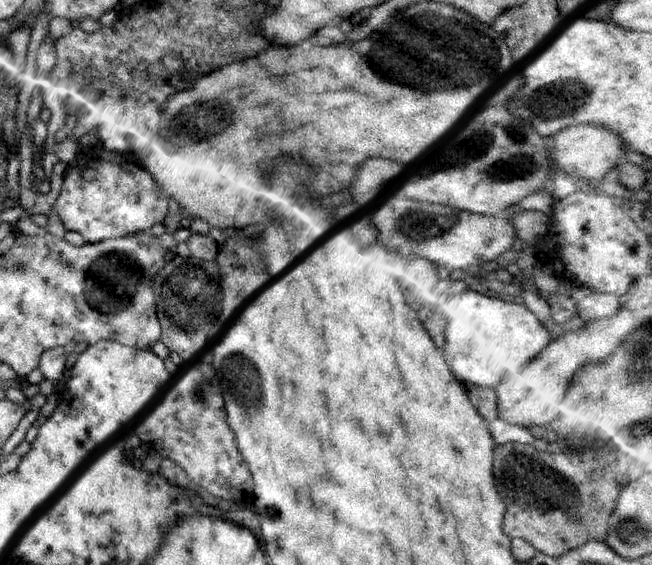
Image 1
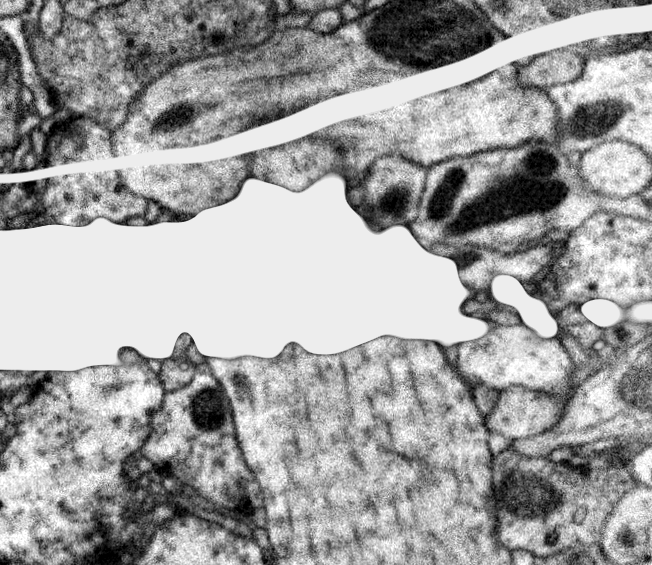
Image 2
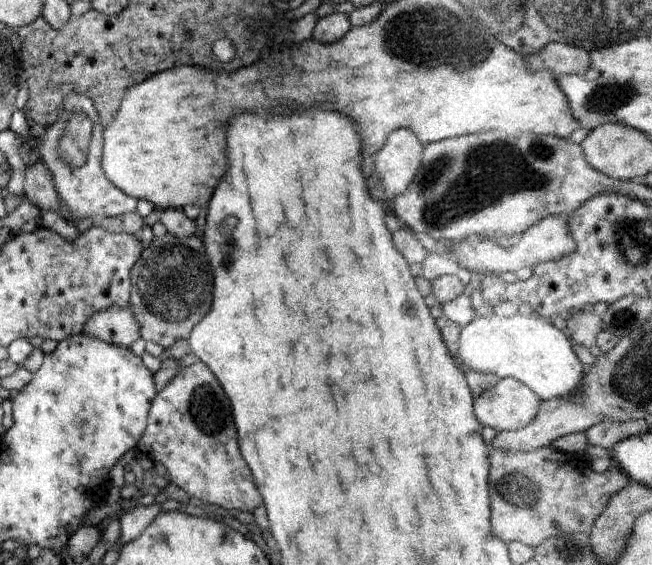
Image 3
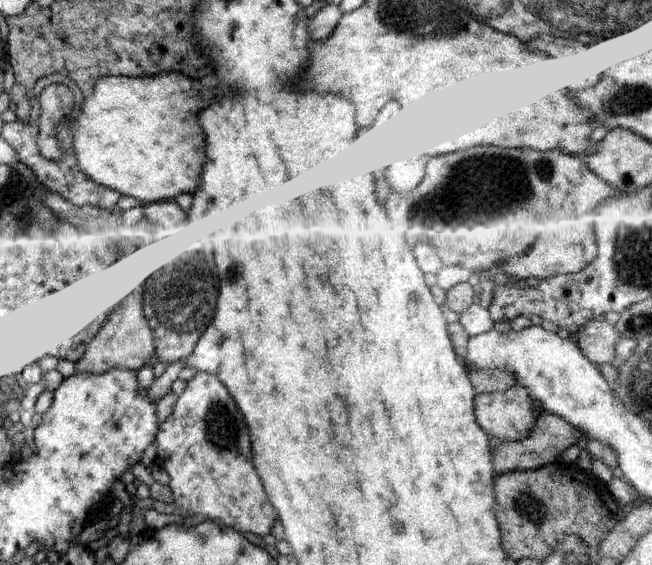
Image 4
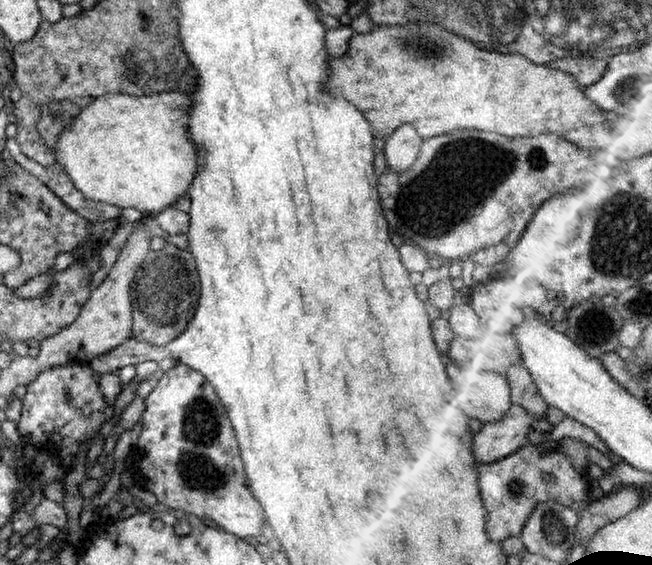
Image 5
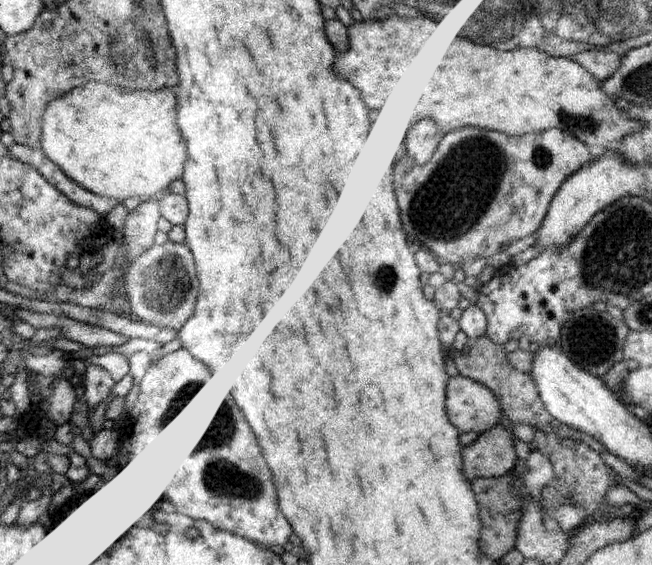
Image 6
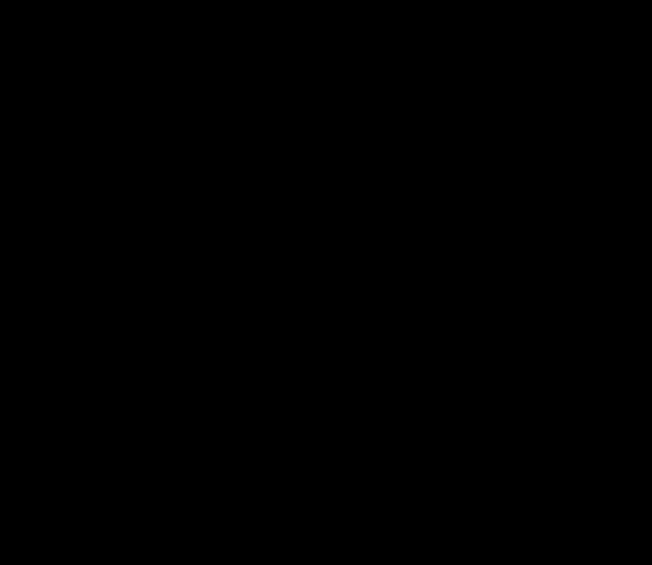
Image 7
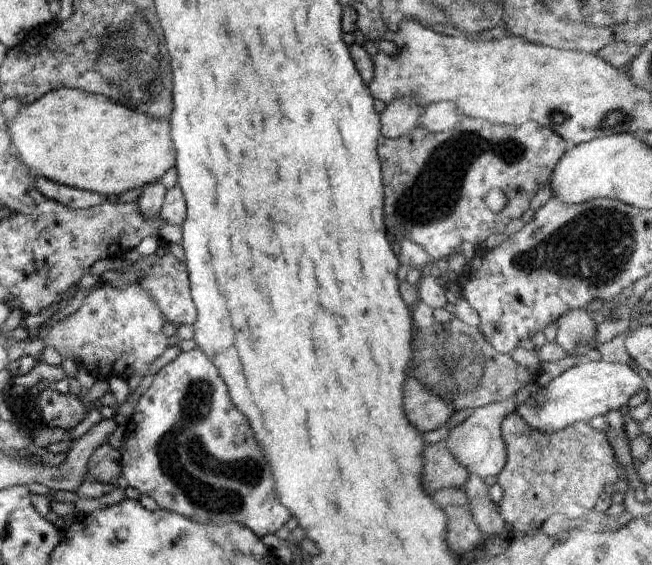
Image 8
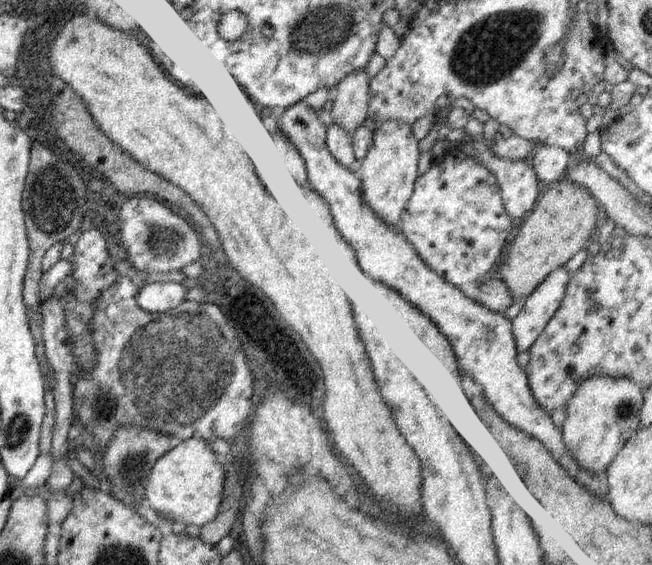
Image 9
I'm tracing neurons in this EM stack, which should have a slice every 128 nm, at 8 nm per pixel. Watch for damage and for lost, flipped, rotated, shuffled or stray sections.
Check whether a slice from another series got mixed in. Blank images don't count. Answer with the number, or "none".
9

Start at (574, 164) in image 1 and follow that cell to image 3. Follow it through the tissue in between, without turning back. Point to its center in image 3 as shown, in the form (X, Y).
(622, 153)

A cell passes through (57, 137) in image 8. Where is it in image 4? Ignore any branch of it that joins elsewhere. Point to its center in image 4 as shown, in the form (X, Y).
(140, 138)

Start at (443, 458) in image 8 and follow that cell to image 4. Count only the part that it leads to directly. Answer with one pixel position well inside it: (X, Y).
(551, 435)

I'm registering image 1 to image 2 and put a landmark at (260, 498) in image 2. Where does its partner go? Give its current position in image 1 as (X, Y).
(254, 488)

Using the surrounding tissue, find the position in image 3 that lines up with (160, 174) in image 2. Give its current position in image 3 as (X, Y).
(159, 168)

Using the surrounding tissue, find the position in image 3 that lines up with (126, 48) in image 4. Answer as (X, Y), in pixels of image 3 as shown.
(136, 54)

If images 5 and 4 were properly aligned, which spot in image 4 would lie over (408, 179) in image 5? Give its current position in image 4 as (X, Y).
(415, 190)

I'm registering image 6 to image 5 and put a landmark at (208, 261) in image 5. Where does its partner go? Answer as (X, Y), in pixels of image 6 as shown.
(210, 253)

